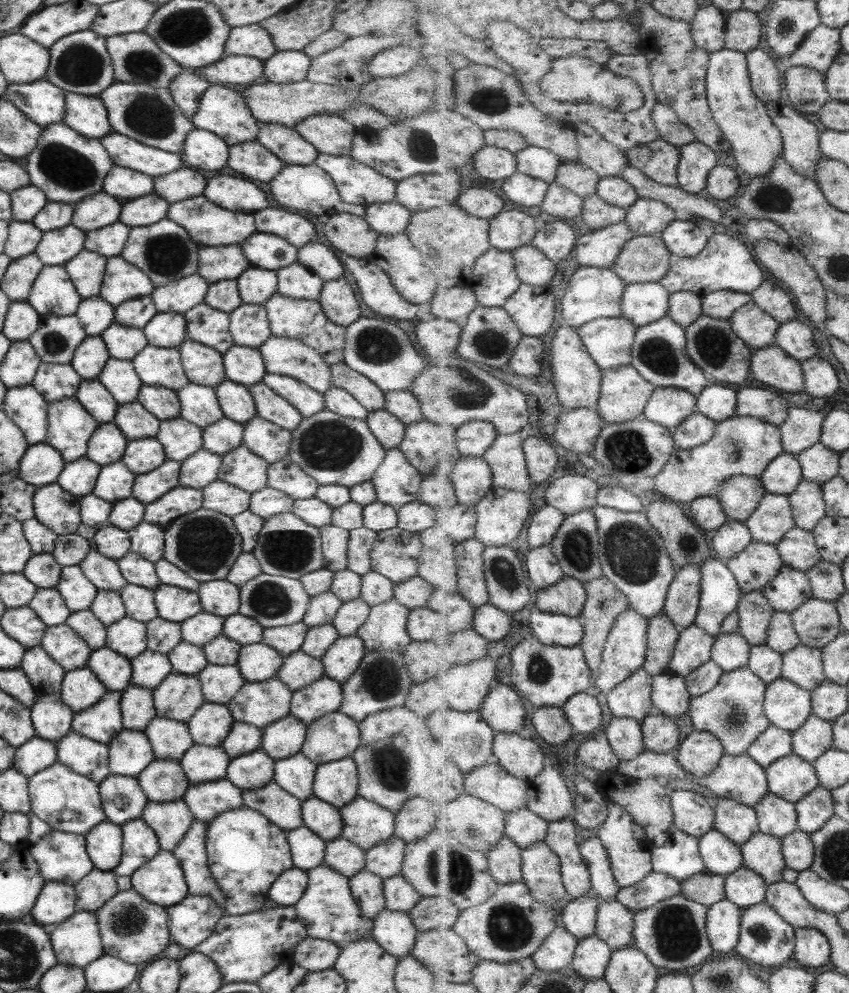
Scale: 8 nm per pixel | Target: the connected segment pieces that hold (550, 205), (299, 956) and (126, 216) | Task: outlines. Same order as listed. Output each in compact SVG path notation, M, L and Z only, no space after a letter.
M552 182L548 195L539 208L549 212L551 216L557 216L557 218L563 218L563 216L575 218L575 216L581 215L584 210L583 198L566 186Z
M306 937L293 949L291 961L308 973L325 971L332 968L340 950L341 945L329 940Z
M155 194L141 196L141 198L133 199L122 206L118 221L128 226L129 229L155 224L165 218L165 212L167 212L167 202Z

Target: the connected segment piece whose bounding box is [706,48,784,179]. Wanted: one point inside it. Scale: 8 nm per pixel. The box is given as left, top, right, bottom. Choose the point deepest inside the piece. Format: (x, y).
(757, 143)

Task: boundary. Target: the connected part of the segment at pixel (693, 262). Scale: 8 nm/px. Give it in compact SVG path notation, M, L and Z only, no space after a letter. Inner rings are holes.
M715 233L707 243L707 246L697 256L683 258L672 256L671 265L667 275L660 280L670 293L681 291L694 292L702 299L708 294L717 291L737 291L752 293L765 282L765 274L762 266L757 264L749 247L741 240L731 238L727 234Z

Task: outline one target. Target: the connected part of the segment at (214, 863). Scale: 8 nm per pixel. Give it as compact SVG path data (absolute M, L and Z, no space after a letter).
M247 807L222 812L207 824L206 861L211 876L224 892L224 914L235 916L263 909L266 892L285 870L293 868L286 831Z

